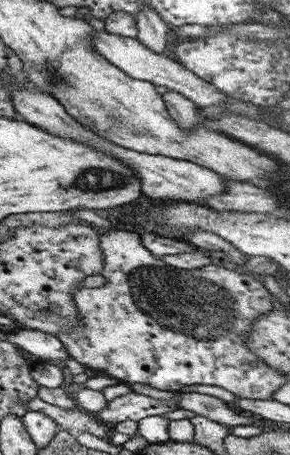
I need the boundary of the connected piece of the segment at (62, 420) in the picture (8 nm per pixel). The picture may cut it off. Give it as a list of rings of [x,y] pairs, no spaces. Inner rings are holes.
[[[38,396],[25,401],[25,410],[29,412],[43,412],[49,418],[53,418],[60,428],[75,436],[87,431],[96,437],[110,438],[113,431],[113,428],[101,424],[92,413],[81,408],[65,410],[65,408],[59,408],[43,401]]]

